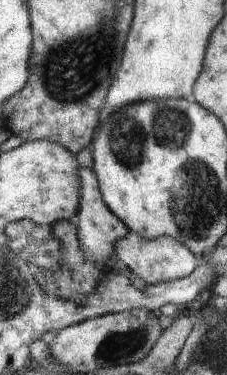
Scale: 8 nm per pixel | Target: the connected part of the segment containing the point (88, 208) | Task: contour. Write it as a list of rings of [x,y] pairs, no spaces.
[[[80,167],[77,176],[79,176],[79,210],[69,218],[69,222],[77,228],[79,248],[89,256],[95,266],[102,267],[114,258],[114,242],[127,236],[130,230],[107,208],[94,171],[91,168]]]

